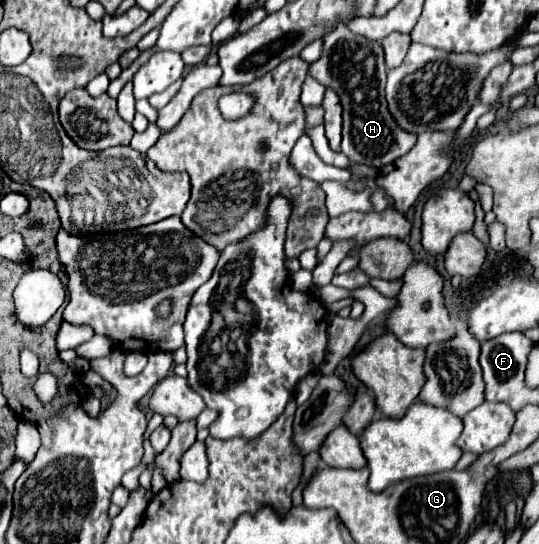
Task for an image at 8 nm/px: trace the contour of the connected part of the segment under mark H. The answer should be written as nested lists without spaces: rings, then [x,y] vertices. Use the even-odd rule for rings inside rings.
[[[334,28],[334,32],[330,32],[324,38],[322,58],[310,64],[308,72],[320,84],[330,86],[340,96],[340,104],[344,108],[342,154],[346,154],[350,162],[368,166],[386,166],[396,158],[404,156],[416,144],[416,136],[402,132],[402,128],[394,124],[394,118],[388,112],[384,98],[386,66],[380,42],[372,42],[364,36],[354,36],[354,34],[338,34]]]

